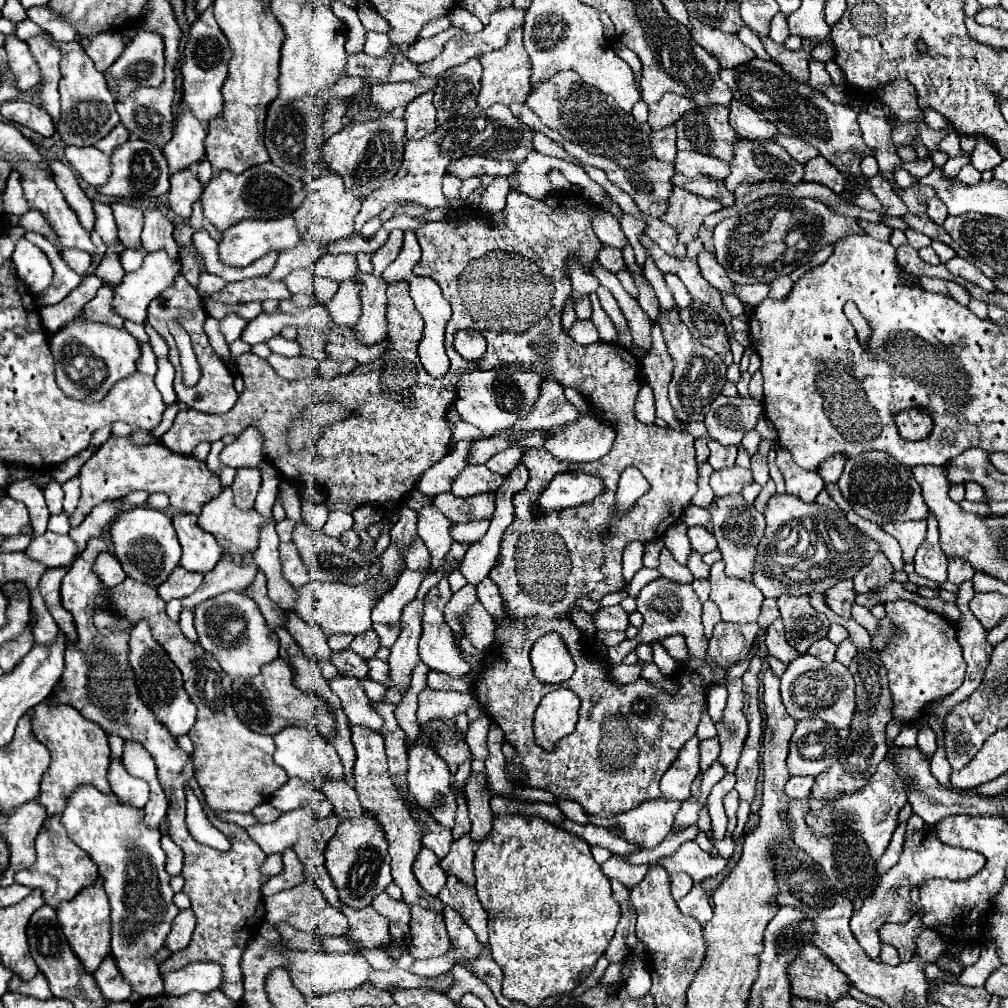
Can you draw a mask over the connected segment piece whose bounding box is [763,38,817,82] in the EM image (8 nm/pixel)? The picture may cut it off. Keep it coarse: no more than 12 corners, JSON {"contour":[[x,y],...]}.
{"contour":[[769,38],[763,46],[787,74],[801,82],[809,78],[813,38],[805,38],[801,50],[787,50]]}

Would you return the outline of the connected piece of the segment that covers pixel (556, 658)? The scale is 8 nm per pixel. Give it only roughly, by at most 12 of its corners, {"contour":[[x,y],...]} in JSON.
{"contour":[[557,632],[533,644],[533,672],[561,684],[575,670]]}

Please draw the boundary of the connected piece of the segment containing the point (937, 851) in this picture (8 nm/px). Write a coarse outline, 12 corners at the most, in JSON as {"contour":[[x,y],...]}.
{"contour":[[933,826],[907,838],[861,916],[907,922],[911,886],[965,880],[981,854],[949,848]]}

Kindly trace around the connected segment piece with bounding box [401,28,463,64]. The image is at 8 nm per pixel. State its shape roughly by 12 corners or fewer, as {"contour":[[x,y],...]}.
{"contour":[[457,28],[429,40],[419,38],[405,52],[417,64],[431,62],[449,38],[463,34]]}

